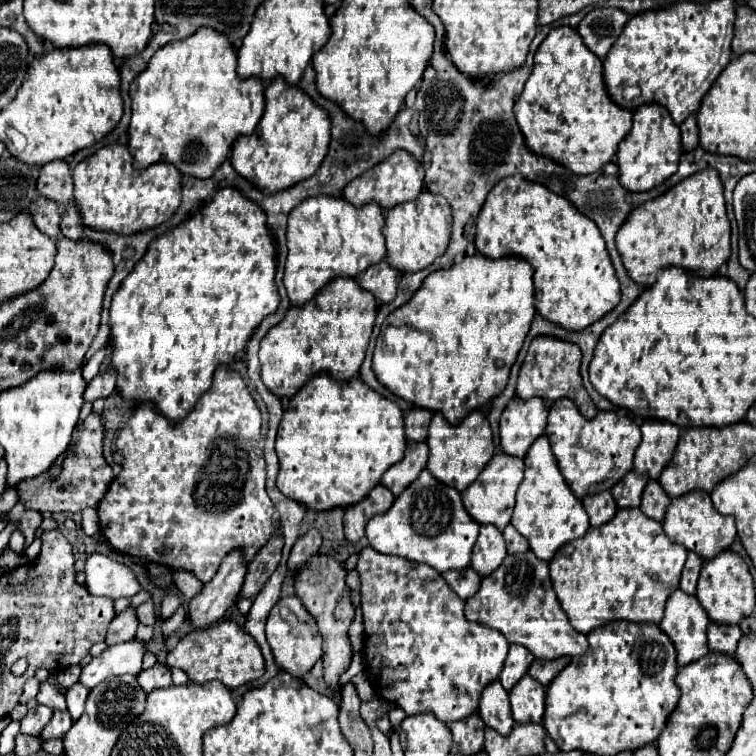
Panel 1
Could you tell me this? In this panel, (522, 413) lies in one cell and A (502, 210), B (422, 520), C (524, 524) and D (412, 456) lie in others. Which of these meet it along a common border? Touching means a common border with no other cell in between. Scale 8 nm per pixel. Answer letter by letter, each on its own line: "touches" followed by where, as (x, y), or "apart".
A: apart
B: apart
C: touches (532, 444)
D: apart

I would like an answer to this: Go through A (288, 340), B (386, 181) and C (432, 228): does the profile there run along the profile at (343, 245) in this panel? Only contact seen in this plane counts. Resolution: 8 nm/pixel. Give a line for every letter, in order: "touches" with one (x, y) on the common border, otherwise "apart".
A: touches (323, 287)
B: touches (363, 205)
C: touches (383, 235)

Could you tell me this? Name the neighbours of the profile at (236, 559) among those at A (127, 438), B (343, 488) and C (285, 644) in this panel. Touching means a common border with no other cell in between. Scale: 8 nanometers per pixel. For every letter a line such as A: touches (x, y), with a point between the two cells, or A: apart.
A: touches (225, 558)
B: apart
C: apart

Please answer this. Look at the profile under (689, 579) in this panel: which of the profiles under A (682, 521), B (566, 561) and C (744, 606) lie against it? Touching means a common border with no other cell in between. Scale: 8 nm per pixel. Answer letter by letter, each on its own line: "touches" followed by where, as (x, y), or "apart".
A: touches (697, 554)
B: touches (682, 569)
C: touches (698, 577)

